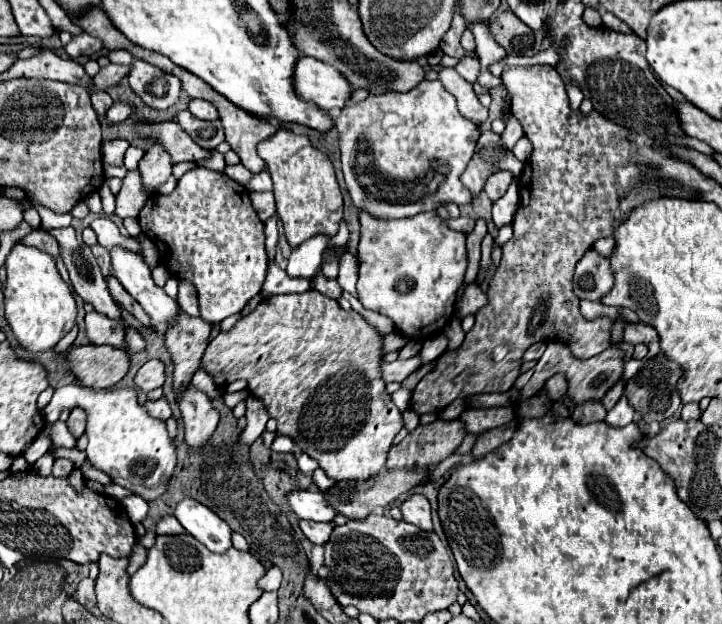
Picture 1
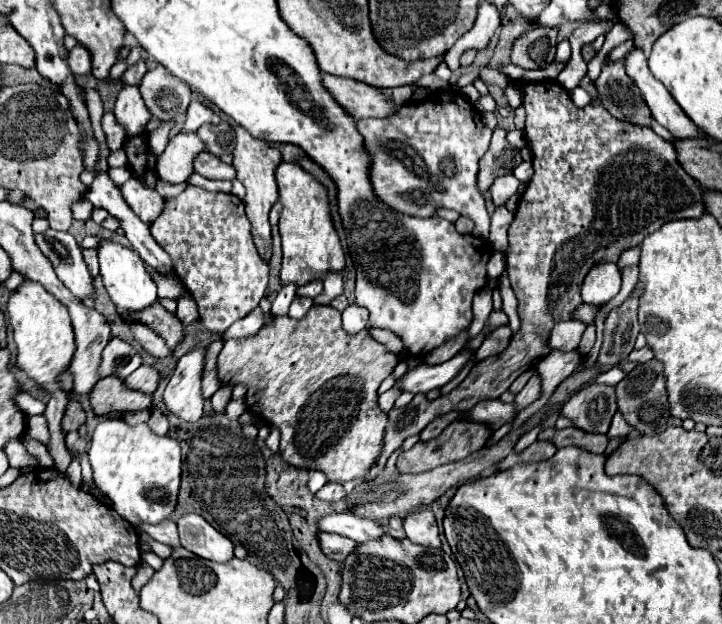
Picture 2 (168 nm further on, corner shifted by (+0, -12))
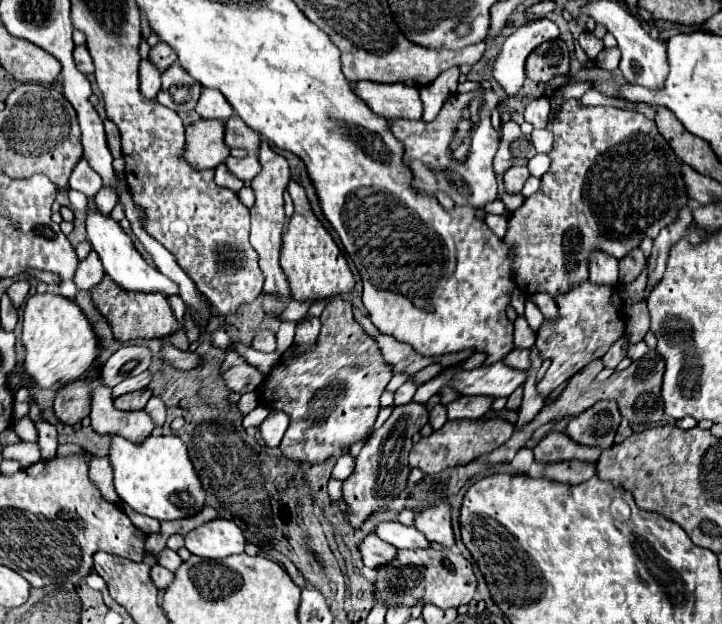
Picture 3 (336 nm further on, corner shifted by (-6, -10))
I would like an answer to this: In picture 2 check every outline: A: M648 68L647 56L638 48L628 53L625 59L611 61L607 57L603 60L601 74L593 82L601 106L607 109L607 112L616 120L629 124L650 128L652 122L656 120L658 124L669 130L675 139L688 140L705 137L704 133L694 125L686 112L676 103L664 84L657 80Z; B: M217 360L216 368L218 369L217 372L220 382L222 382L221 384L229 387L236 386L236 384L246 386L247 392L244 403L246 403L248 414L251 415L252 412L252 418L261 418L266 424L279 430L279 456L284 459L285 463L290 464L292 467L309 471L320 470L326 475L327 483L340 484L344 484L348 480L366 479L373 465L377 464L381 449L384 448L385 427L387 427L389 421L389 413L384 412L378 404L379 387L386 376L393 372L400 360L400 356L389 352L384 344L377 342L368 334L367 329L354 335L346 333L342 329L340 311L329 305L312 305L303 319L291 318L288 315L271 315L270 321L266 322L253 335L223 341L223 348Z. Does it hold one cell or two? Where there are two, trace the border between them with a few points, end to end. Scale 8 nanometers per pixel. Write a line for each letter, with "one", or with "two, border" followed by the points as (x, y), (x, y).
A: two, border (625, 59), (624, 70), (639, 90), (644, 103), (654, 119)
B: one

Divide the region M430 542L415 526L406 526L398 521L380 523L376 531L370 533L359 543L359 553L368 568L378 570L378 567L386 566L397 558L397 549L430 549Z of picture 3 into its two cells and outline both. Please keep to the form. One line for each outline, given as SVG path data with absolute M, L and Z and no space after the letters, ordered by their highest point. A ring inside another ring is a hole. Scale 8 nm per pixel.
M398 521L380 523L376 536L397 549L430 549L430 542L415 526L406 526Z
M375 532L367 535L366 539L359 543L359 551L364 565L374 570L397 558L397 547L378 538Z

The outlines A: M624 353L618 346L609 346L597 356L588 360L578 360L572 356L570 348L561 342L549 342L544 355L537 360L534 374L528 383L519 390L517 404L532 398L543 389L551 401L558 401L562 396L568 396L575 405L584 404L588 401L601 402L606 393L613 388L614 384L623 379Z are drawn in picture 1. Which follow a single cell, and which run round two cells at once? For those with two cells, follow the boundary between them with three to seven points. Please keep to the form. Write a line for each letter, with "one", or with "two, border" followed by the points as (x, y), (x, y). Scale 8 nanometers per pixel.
A: two, border (544, 388), (544, 383), (552, 375), (559, 373), (567, 382), (566, 394)

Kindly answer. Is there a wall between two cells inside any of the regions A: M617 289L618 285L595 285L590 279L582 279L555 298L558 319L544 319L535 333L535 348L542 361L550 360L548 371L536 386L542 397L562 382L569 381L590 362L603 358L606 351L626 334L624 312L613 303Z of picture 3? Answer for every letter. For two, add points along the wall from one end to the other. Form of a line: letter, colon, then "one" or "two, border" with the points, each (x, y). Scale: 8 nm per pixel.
A: one

